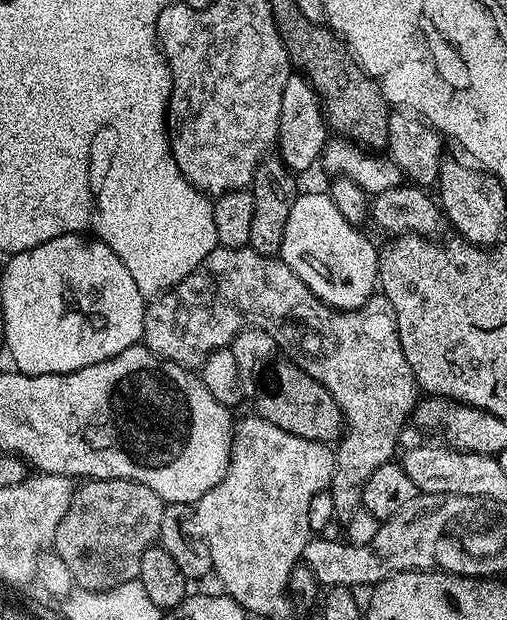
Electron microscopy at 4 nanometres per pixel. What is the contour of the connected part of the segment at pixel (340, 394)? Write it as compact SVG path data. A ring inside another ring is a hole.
M217 246L209 256L197 266L188 277L182 282L178 282L176 287L168 289L167 292L161 292L159 296L149 299L144 309L144 338L143 345L149 348L154 355L160 356L163 360L169 360L175 364L181 364L183 368L192 370L203 364L209 352L226 348L231 345L233 338L239 334L244 328L261 328L266 330L266 334L270 334L274 338L274 342L278 345L279 351L283 353L292 363L297 364L306 374L310 374L310 378L314 378L322 386L326 386L326 390L334 398L334 402L340 408L340 412L344 416L346 425L346 435L335 445L336 469L332 475L332 483L330 491L334 498L334 510L336 511L335 519L340 522L347 522L354 513L361 511L362 508L362 490L366 490L366 481L370 479L370 474L374 474L374 470L378 470L378 466L389 463L393 459L392 456L396 452L396 439L400 436L400 431L404 428L404 423L409 423L410 417L413 415L414 409L418 403L418 385L414 374L410 370L410 362L406 362L406 354L402 354L402 342L398 338L398 330L396 329L396 320L394 319L394 310L390 306L390 302L382 294L373 294L371 298L363 301L353 312L335 312L331 303L319 300L310 289L306 286L306 282L302 282L302 278L298 278L298 274L294 274L294 270L290 270L290 266L285 264L283 259L274 256L263 256L258 254L253 248L221 248Z

